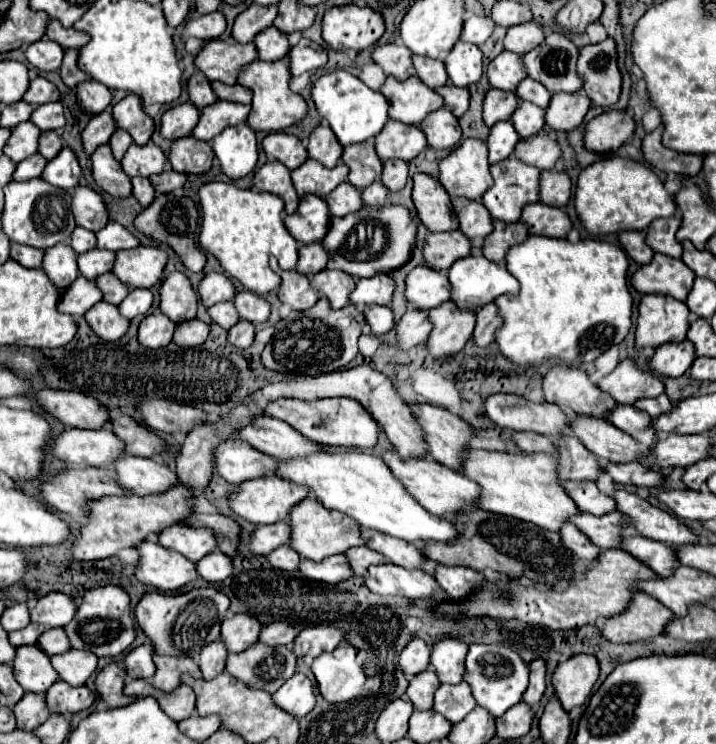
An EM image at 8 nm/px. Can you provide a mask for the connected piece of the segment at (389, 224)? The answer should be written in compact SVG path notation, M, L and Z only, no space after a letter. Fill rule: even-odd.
M385 204L383 208L363 206L359 212L351 212L343 218L333 218L327 236L323 238L323 248L329 254L329 270L343 270L353 278L371 278L375 274L387 274L401 268L415 246L417 224L403 206Z

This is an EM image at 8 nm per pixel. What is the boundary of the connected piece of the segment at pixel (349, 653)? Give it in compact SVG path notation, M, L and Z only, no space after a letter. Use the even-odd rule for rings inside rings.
M343 642L333 652L325 652L313 660L311 670L315 674L319 694L327 702L337 704L359 696L367 676L355 662L355 656L357 650Z

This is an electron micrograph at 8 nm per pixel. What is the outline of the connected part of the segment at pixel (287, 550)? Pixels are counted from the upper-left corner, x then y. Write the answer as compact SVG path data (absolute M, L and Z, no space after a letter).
M281 546L277 550L273 550L271 554L267 554L271 566L279 568L279 570L297 570L299 568L299 560L301 556L291 548L291 546Z

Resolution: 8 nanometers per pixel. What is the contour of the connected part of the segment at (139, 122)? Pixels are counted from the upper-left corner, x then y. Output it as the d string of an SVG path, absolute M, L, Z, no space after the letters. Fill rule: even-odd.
M135 94L125 96L121 102L113 106L113 120L117 128L129 132L133 142L139 146L147 144L155 130L153 120L147 116L147 112L141 106L141 100Z

